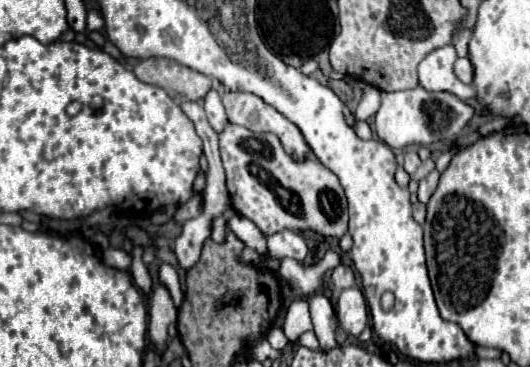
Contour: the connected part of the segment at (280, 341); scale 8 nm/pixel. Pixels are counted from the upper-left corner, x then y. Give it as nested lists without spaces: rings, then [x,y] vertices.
[[[273,327],[273,329],[268,333],[267,339],[274,349],[280,351],[288,344],[288,339],[281,327]]]

